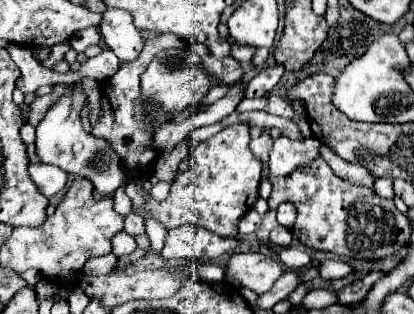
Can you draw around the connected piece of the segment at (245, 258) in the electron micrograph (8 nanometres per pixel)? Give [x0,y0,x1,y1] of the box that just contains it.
[223,253,281,293]

